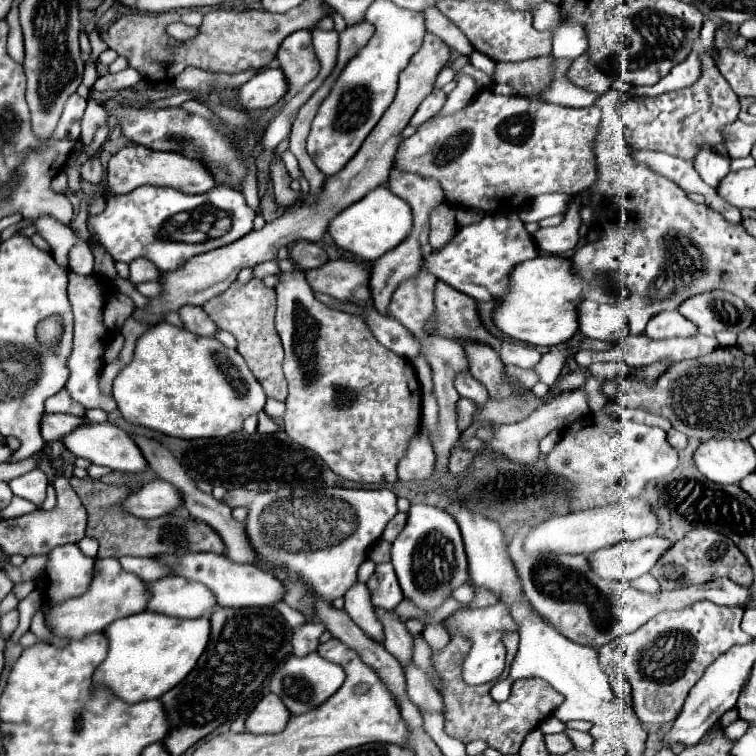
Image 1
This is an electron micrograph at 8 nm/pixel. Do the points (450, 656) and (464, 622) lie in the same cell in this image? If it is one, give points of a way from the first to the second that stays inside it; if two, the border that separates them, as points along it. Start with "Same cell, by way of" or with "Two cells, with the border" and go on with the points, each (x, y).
Two cells, with the border (451, 637), (458, 635), (472, 641), (470, 653), (465, 659), (462, 668), (462, 677), (467, 684), (470, 686), (485, 684), (498, 679), (503, 672)

